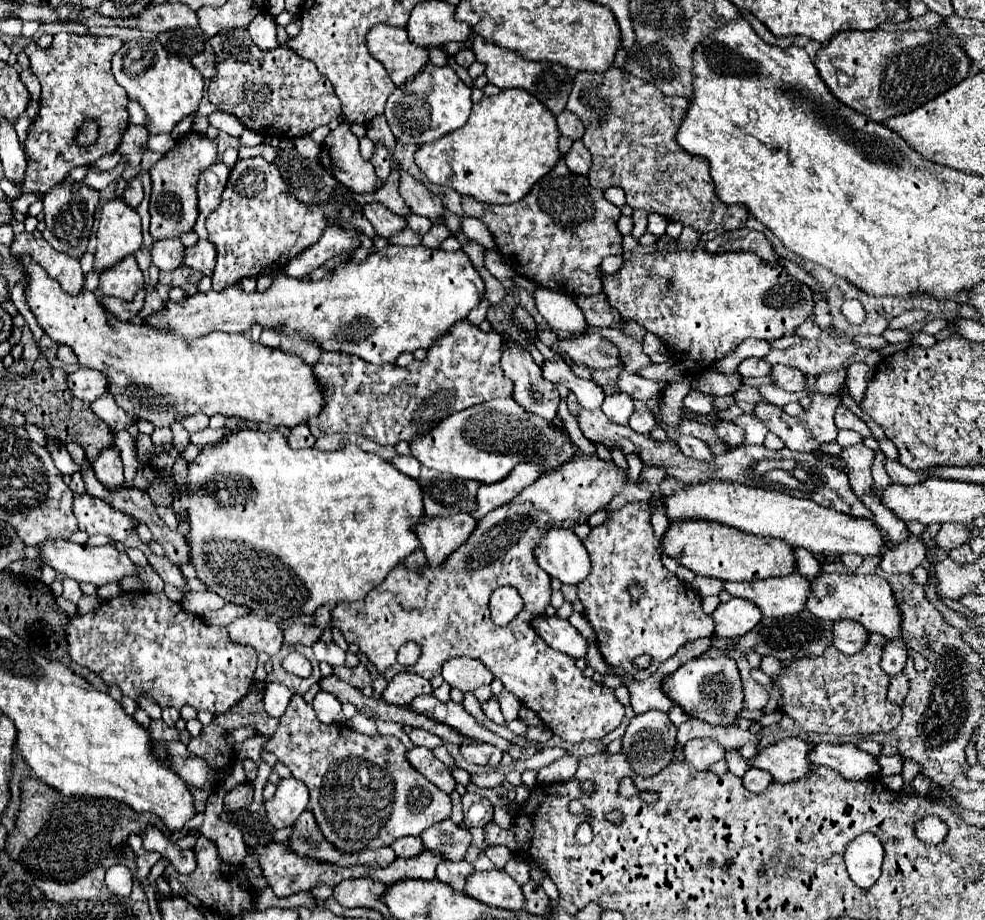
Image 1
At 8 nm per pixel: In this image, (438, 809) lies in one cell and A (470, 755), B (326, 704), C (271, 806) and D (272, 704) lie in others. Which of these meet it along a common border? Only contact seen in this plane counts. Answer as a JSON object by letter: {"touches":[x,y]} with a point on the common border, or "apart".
{"A":"apart","B":{"touches":[323,722]},"C":{"touches":[306,788]},"D":{"touches":[287,707]}}

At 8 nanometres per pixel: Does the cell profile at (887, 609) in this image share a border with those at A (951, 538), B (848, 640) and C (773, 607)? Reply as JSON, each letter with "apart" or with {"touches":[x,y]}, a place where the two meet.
{"A":"apart","B":{"touches":[853,620]},"C":{"touches":[808,594]}}

